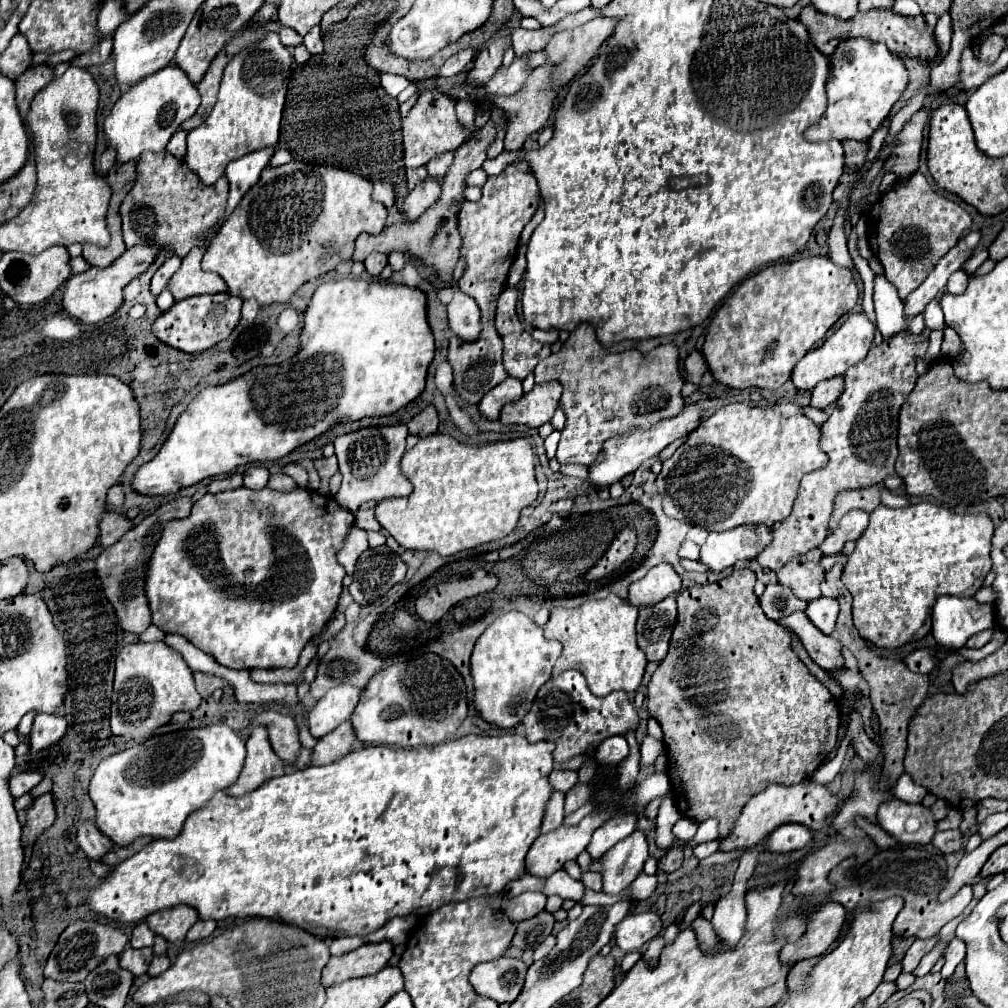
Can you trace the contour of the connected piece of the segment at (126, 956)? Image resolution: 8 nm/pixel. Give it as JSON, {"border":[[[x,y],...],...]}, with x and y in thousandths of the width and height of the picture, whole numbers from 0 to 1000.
{"border":[[[126,940],[120,948],[118,948],[118,954],[120,954],[120,960],[132,964],[134,968],[140,968],[146,964],[148,956],[152,952],[152,942],[150,940]]]}

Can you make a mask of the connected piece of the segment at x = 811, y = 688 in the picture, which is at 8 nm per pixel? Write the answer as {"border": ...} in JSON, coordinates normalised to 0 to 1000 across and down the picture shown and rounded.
{"border":[[[743,563],[737,565],[727,565],[723,571],[719,571],[713,577],[701,579],[701,581],[688,581],[672,589],[672,619],[668,623],[666,631],[666,641],[660,651],[660,655],[654,659],[652,667],[648,669],[644,677],[644,690],[642,690],[642,700],[644,708],[654,716],[660,728],[660,742],[662,742],[662,758],[664,758],[664,774],[666,774],[666,784],[668,792],[676,804],[678,810],[697,815],[701,812],[711,812],[713,813],[713,825],[715,831],[719,831],[725,825],[727,815],[735,808],[735,802],[751,788],[755,782],[761,782],[763,778],[791,778],[791,774],[797,774],[805,770],[816,756],[818,752],[826,746],[830,740],[830,730],[832,730],[832,702],[824,687],[820,685],[818,679],[814,679],[803,663],[793,655],[793,651],[785,643],[785,625],[763,615],[759,607],[753,601],[753,595],[747,587],[749,581],[749,567]]]}

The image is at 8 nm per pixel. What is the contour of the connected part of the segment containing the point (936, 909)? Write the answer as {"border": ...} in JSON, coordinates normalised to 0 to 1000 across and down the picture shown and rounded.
{"border":[[[955,879],[939,895],[922,893],[922,897],[918,897],[918,901],[896,901],[892,905],[888,917],[886,917],[886,927],[908,929],[908,931],[924,931],[941,913],[951,909],[963,893],[965,893],[963,879]]]}

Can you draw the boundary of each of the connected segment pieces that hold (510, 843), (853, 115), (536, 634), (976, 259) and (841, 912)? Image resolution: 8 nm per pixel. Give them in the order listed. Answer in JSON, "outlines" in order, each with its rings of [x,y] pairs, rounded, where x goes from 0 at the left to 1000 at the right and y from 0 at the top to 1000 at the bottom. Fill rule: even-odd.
{"outlines":[[[[465,728],[465,730],[459,730],[455,734],[447,734],[447,736],[439,736],[439,738],[432,738],[432,740],[420,740],[416,744],[408,742],[390,742],[390,740],[364,740],[364,742],[358,742],[354,746],[348,746],[344,748],[342,752],[338,752],[336,756],[330,756],[330,758],[324,758],[324,760],[307,760],[303,764],[295,764],[291,768],[283,768],[283,770],[277,770],[277,772],[269,772],[267,776],[263,776],[259,782],[255,782],[251,788],[241,791],[230,791],[225,790],[223,786],[215,786],[201,802],[197,802],[195,806],[188,808],[180,827],[172,833],[152,833],[150,837],[146,837],[140,845],[136,845],[134,849],[126,851],[124,855],[120,855],[104,873],[98,881],[94,881],[90,887],[88,887],[88,899],[96,905],[96,907],[102,907],[110,913],[116,913],[116,915],[138,915],[142,911],[146,911],[148,907],[152,905],[158,905],[158,903],[164,903],[164,901],[172,901],[172,899],[178,899],[178,897],[186,897],[186,899],[191,899],[195,905],[197,905],[197,911],[201,913],[223,913],[227,909],[231,911],[245,911],[245,909],[261,909],[261,911],[271,911],[271,909],[277,909],[281,911],[283,915],[289,915],[289,917],[297,917],[299,921],[303,923],[326,923],[326,925],[340,925],[342,929],[364,929],[372,923],[376,923],[384,913],[392,911],[392,909],[404,909],[404,907],[416,907],[418,909],[424,909],[426,905],[434,903],[438,897],[445,897],[445,893],[465,893],[469,889],[485,889],[485,887],[493,887],[497,885],[507,873],[511,873],[513,869],[519,869],[521,867],[521,847],[525,843],[525,839],[529,837],[529,833],[537,827],[537,813],[539,813],[539,808],[541,808],[541,798],[545,796],[545,790],[549,788],[549,782],[545,778],[545,768],[549,766],[551,762],[551,754],[549,754],[549,742],[551,738],[549,736],[523,736],[519,730],[515,728],[501,728],[501,730],[489,730],[489,732],[481,732],[481,730],[471,730],[471,728]],[[453,865],[459,865],[459,871],[453,873]]],[[[842,38],[824,54],[824,77],[820,81],[822,105],[816,117],[801,129],[801,137],[813,139],[862,139],[872,123],[882,115],[886,103],[902,83],[902,73],[894,58],[886,56],[878,44],[856,38]]],[[[503,607],[495,611],[473,635],[469,649],[467,649],[467,671],[471,679],[469,696],[475,706],[475,710],[491,718],[493,722],[511,722],[517,718],[517,714],[525,708],[525,702],[529,700],[529,694],[535,687],[535,683],[547,673],[547,665],[557,651],[557,639],[545,637],[539,633],[539,623],[535,623],[527,613],[523,613],[517,607]]],[[[973,248],[973,250],[967,250],[955,264],[953,264],[953,268],[955,270],[959,270],[959,272],[965,272],[975,260],[979,258],[979,248]]],[[[818,895],[814,897],[807,909],[803,911],[803,925],[799,933],[795,933],[795,938],[781,937],[775,942],[775,952],[799,952],[807,948],[814,948],[822,942],[822,938],[832,931],[836,917],[840,913],[840,905],[834,897],[830,895]]]]}

